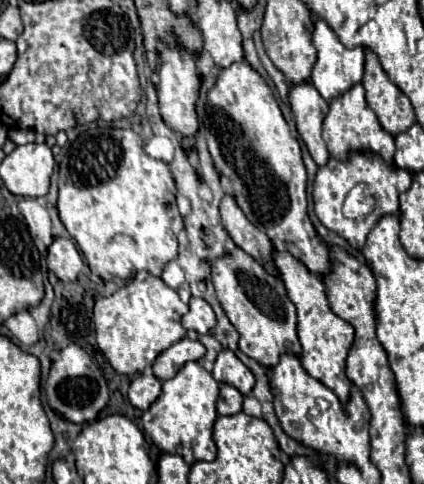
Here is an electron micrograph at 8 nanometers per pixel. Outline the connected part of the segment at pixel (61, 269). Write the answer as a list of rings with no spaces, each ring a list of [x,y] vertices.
[[[55,238],[49,246],[47,268],[63,282],[77,280],[79,272],[83,270],[83,260],[75,242],[69,238]]]

